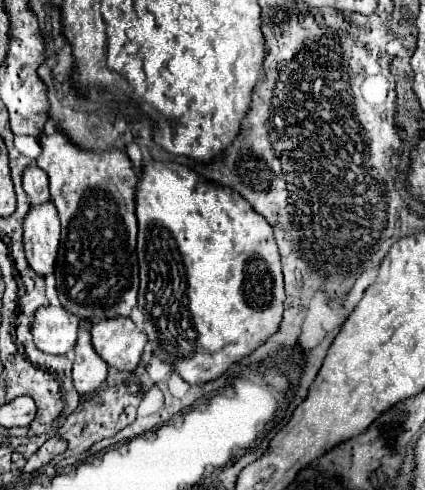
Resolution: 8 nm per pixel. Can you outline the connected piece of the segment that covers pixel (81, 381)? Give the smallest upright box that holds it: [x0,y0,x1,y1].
[73,320,107,394]

